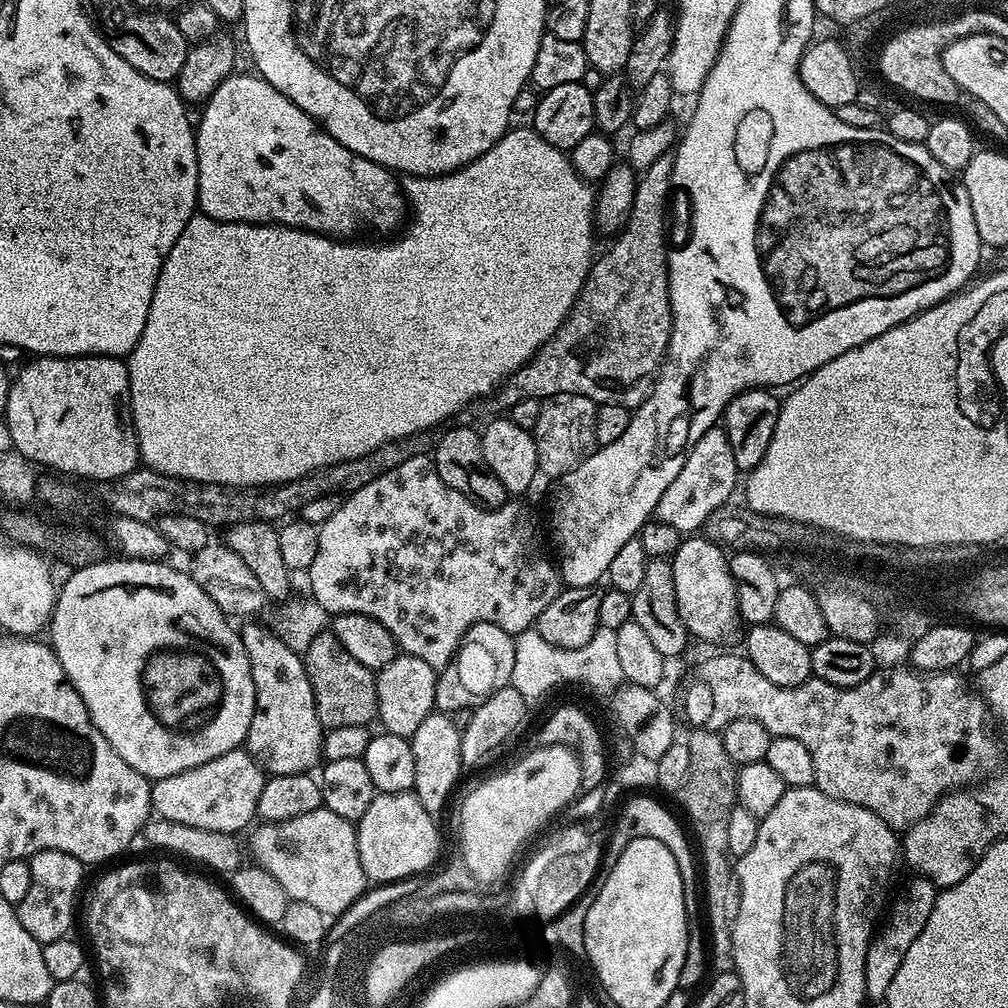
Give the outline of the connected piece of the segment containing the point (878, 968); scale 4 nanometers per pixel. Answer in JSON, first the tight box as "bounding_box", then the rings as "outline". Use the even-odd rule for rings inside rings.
{"bounding_box":[864,876,938,1003],"outline":[[[912,876],[899,890],[896,898],[891,899],[886,922],[879,927],[868,944],[866,954],[866,982],[864,983],[865,997],[872,1003],[887,997],[890,983],[894,980],[899,966],[902,964],[906,951],[913,945],[914,939],[922,932],[926,921],[930,918],[934,902],[938,895],[936,886],[924,877]],[[892,904],[892,906],[891,906]]]}

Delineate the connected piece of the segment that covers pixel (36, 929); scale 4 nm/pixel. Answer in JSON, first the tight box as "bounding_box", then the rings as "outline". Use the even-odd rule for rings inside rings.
{"bounding_box":[15,848,86,946],"outline":[[[57,848],[36,852],[28,860],[30,866],[30,890],[20,904],[15,905],[16,917],[30,930],[41,946],[69,935],[72,928],[72,911],[76,908],[76,895],[84,880],[86,866],[77,856],[66,854]]]}

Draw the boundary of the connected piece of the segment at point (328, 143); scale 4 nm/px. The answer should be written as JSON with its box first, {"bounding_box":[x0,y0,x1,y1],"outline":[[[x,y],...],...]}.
{"bounding_box":[195,74,402,238],"outline":[[[229,74],[203,105],[204,113],[195,129],[198,158],[196,199],[203,215],[222,222],[239,224],[286,224],[318,232],[321,236],[352,238],[364,223],[384,228],[391,222],[392,208],[402,204],[402,188],[397,177],[380,164],[370,162],[342,146],[325,132],[286,94],[282,94],[259,74]]]}

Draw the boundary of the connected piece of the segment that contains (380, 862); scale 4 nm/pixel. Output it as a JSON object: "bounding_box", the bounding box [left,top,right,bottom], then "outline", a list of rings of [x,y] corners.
{"bounding_box":[356,792,440,882],"outline":[[[381,792],[370,802],[370,810],[362,814],[362,818],[356,824],[356,841],[358,842],[358,854],[362,862],[362,870],[365,877],[372,882],[391,882],[405,880],[408,877],[419,877],[436,860],[440,852],[440,832],[436,829],[433,813],[428,812],[418,802],[418,798],[412,792],[399,792],[390,794]]]}

